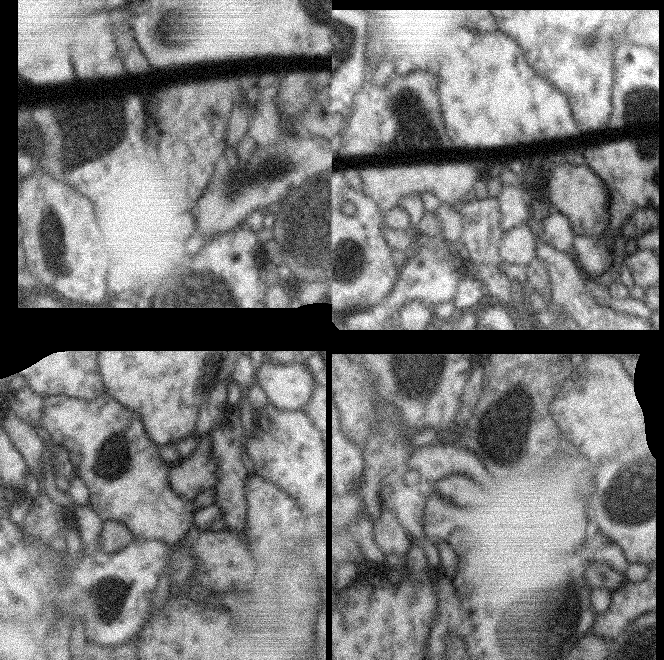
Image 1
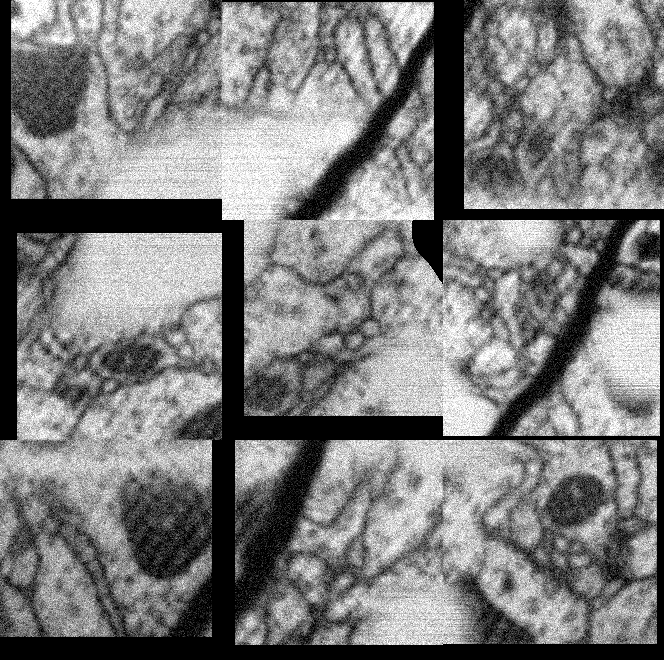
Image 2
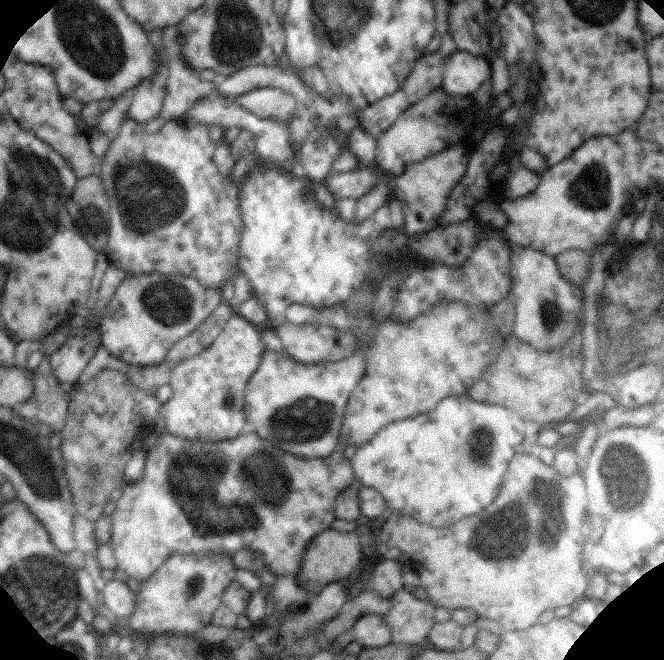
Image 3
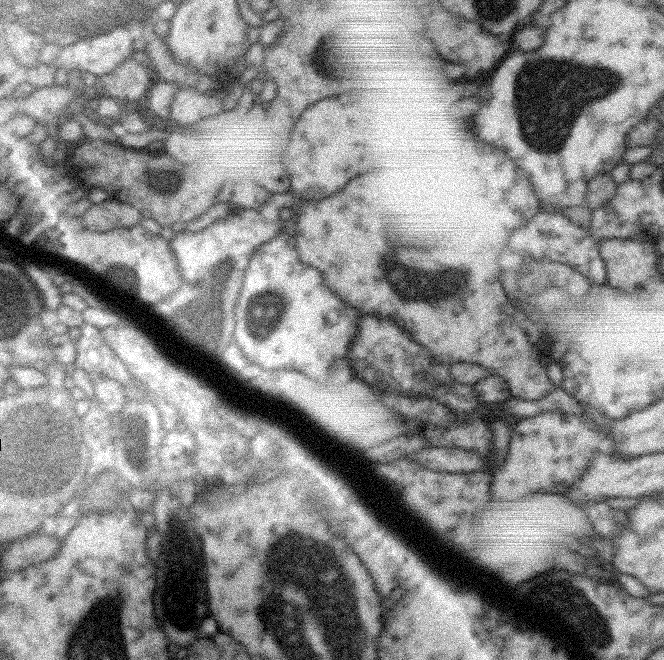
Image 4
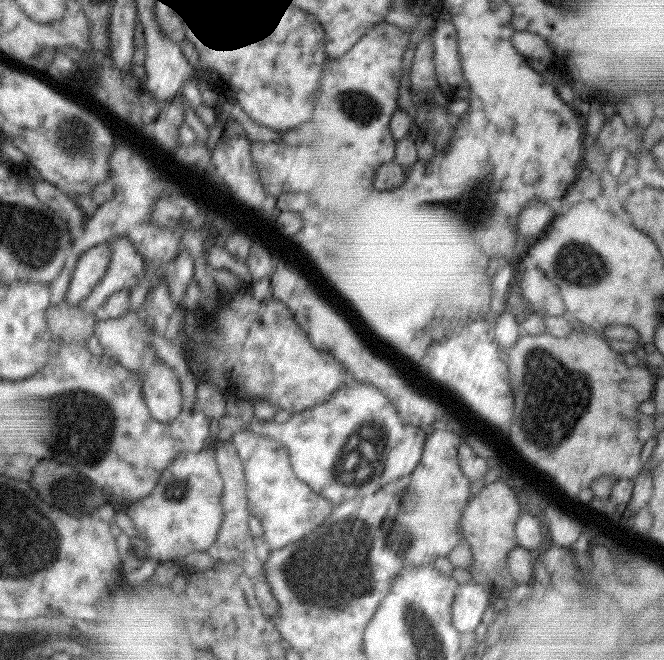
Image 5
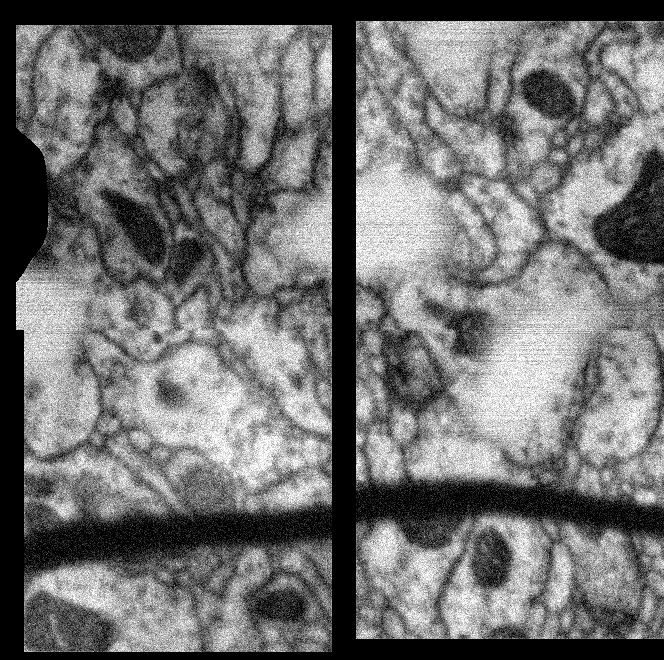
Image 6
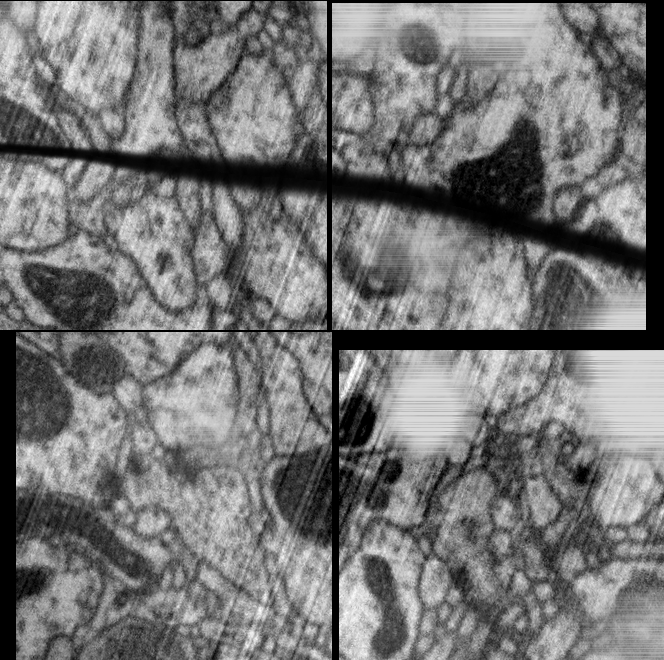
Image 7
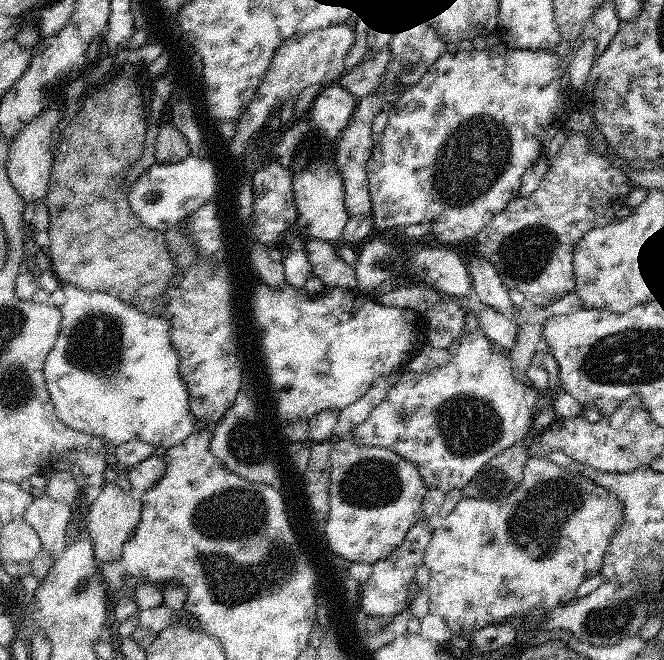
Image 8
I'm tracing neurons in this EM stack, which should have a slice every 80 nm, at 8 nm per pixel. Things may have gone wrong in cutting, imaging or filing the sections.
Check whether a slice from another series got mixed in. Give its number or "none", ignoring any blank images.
none

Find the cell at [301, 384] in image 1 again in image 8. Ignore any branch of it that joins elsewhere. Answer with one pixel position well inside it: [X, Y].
[331, 109]

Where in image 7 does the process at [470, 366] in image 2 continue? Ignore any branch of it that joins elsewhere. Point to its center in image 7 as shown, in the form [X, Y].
[543, 506]

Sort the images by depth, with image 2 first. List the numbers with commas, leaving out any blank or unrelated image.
2, 6, 4, 7, 5, 1, 3, 8

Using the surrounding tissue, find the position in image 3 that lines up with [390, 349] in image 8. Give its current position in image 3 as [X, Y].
[257, 201]

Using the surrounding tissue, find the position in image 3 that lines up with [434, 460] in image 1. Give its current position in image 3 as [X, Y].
[294, 80]

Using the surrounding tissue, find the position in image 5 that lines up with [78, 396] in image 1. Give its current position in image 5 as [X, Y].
[356, 39]

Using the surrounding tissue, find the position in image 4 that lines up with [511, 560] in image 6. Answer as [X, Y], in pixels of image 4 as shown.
[121, 267]

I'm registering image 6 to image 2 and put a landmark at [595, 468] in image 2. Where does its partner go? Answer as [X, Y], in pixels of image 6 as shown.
[527, 58]

